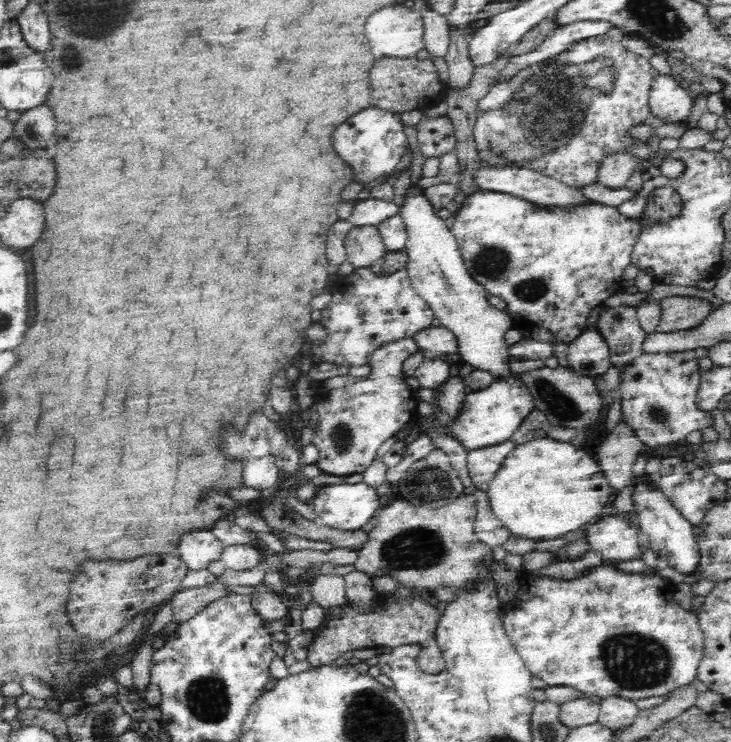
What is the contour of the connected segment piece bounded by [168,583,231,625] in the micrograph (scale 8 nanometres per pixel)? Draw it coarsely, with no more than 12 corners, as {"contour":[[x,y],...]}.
{"contour":[[220,583],[179,590],[168,601],[181,625],[230,592]]}

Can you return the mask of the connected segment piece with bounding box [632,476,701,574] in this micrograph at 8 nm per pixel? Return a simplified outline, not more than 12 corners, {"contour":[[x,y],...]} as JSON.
{"contour":[[645,476],[635,519],[648,547],[682,574],[701,558],[696,527]]}

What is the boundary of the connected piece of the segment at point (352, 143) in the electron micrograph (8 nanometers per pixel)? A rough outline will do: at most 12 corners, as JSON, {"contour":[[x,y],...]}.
{"contour":[[372,106],[336,128],[362,183],[390,175],[407,147],[402,121]]}

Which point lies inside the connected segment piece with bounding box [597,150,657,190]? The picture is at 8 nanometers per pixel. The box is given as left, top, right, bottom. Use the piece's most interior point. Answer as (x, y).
(615, 168)

